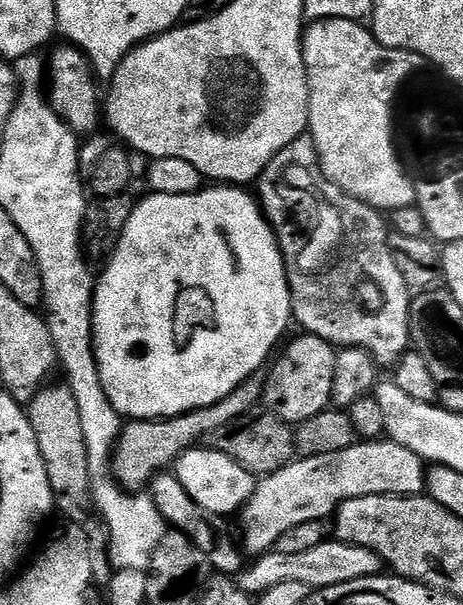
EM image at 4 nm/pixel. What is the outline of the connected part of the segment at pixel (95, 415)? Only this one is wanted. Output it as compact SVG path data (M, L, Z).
M87 377L81 383L77 391L79 397L79 408L81 409L81 429L85 433L87 442L87 452L89 453L89 469L91 470L91 494L93 496L93 507L96 512L99 511L102 522L107 529L107 557L115 571L139 570L146 572L151 565L151 554L157 549L159 538L163 536L165 524L157 505L152 501L150 494L132 493L119 486L114 478L109 474L113 462L113 452L115 443L119 439L121 430L121 416L117 409L109 401L105 389L101 385L98 377Z

